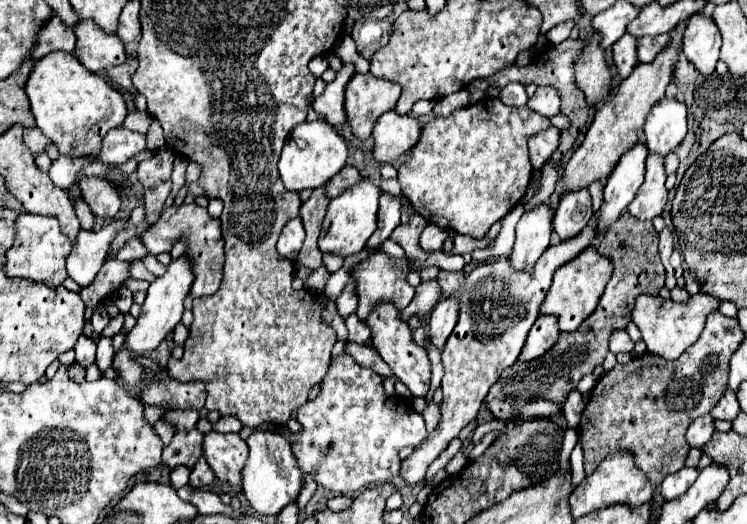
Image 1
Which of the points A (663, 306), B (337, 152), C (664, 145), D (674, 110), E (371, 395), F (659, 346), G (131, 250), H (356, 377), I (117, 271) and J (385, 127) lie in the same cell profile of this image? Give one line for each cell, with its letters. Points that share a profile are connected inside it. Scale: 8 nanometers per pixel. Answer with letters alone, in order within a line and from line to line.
A F
B
C D
E H
G
I
J

